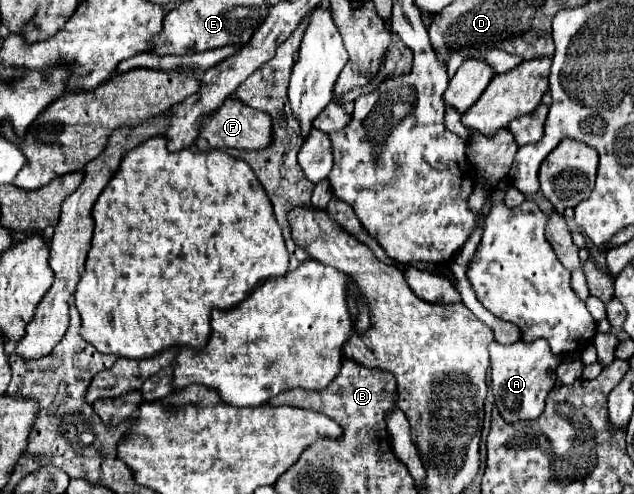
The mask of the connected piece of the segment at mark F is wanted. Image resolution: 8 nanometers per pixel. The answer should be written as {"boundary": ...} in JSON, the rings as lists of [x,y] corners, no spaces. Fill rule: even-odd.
{"boundary":[[[231,96],[215,114],[201,120],[201,132],[195,140],[197,148],[203,152],[209,150],[225,150],[225,148],[237,148],[237,150],[263,150],[273,142],[273,128],[271,118],[267,112],[259,112],[255,108],[249,108],[241,104],[235,96]]]}

